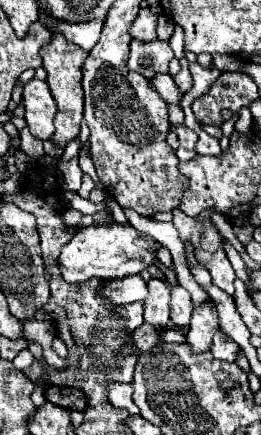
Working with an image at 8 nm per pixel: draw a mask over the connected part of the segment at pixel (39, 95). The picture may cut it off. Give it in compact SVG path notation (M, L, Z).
M32 78L28 84L24 84L22 90L22 104L24 104L24 118L28 122L28 128L32 136L40 140L50 140L54 132L52 118L56 114L56 102L48 90L48 84L44 80Z

